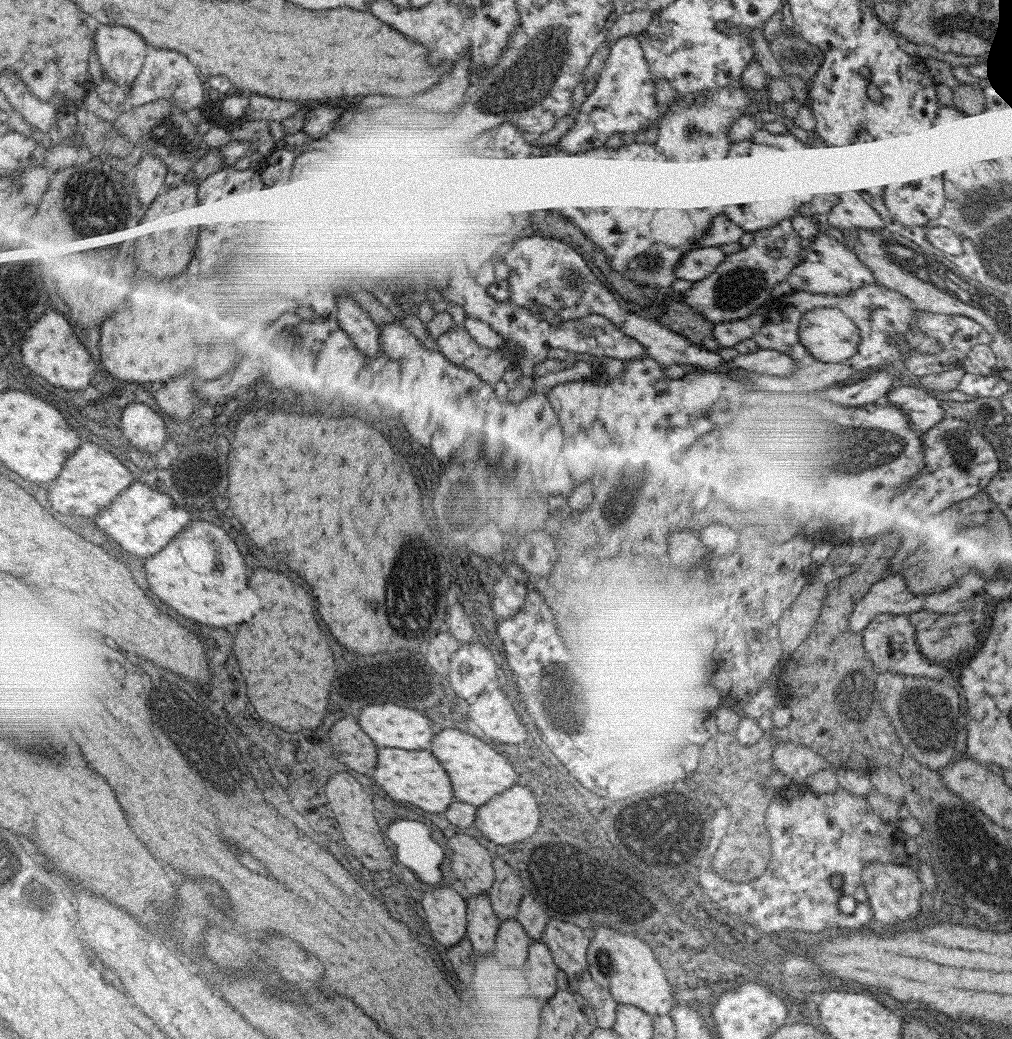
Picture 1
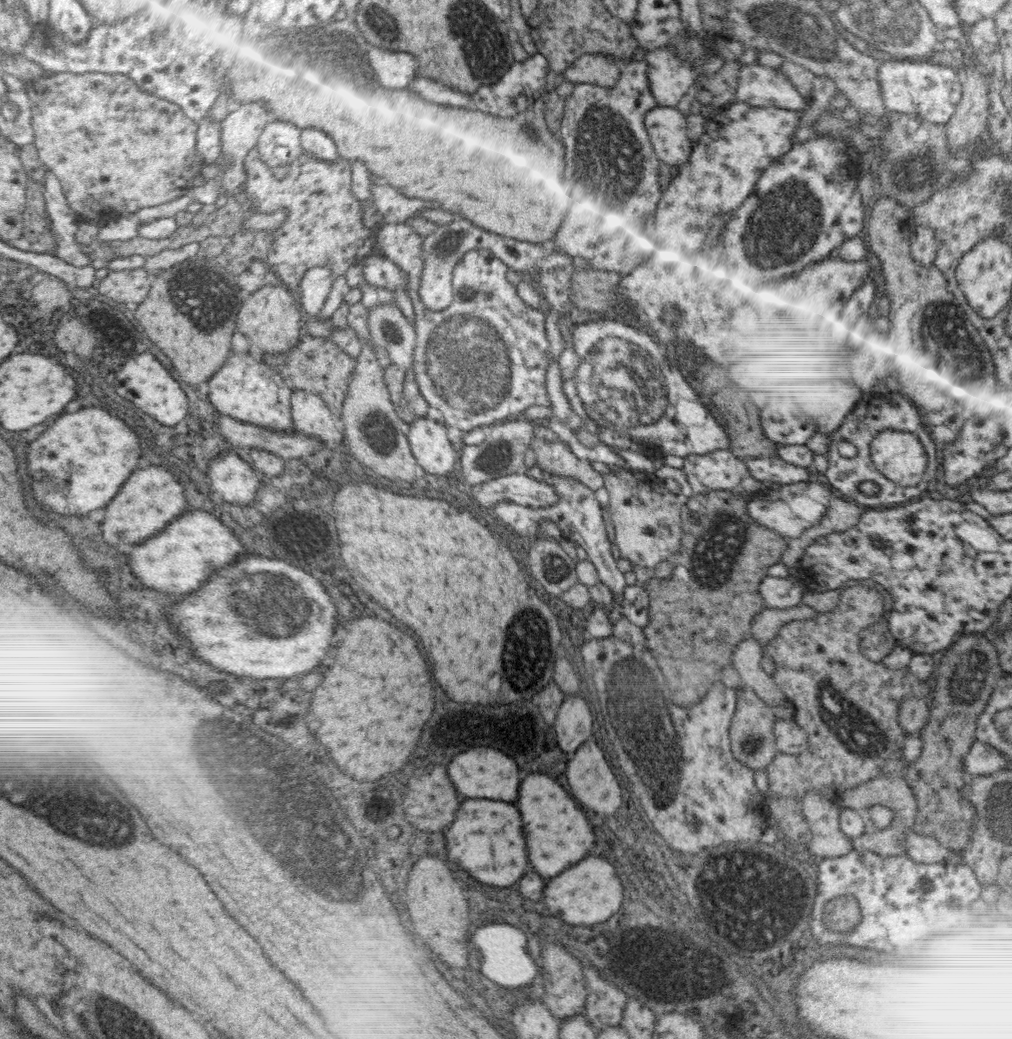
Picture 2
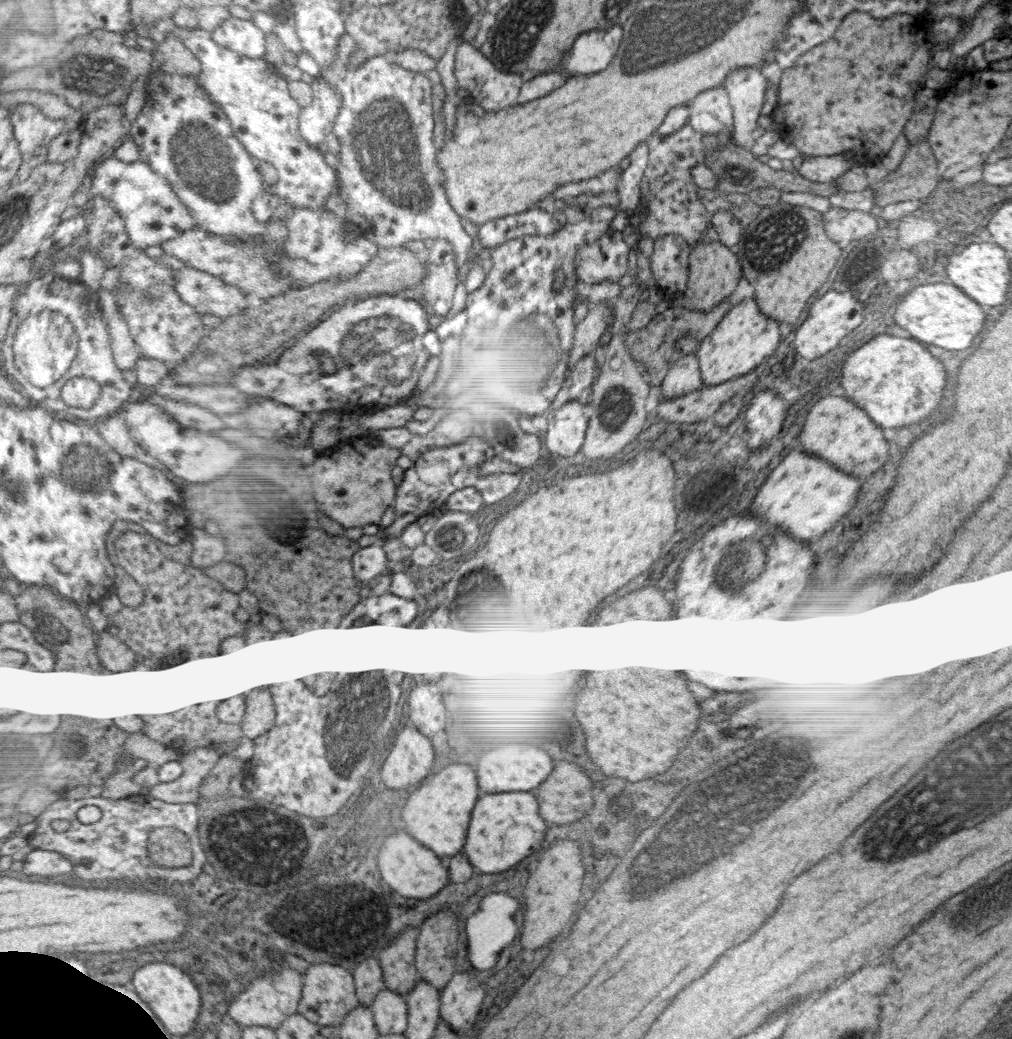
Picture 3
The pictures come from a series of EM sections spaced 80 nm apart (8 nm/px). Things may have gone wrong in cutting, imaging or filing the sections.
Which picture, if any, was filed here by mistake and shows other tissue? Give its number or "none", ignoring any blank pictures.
none

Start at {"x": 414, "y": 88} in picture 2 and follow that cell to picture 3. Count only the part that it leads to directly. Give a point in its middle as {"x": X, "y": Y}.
{"x": 538, "y": 87}

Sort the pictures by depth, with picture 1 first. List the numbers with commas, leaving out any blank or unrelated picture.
1, 3, 2

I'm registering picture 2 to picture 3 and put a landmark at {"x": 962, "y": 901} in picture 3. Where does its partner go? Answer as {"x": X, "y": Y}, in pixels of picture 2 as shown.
{"x": 18, "y": 876}

